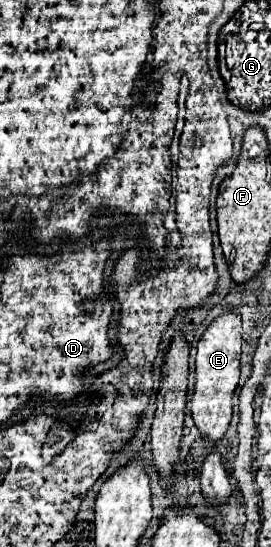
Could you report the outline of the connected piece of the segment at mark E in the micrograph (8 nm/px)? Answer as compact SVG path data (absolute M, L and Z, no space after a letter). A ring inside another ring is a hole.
M225 313L215 319L203 333L197 347L195 361L195 395L191 399L191 413L199 433L209 441L221 441L231 423L231 399L239 381L241 357L241 321L237 313Z

